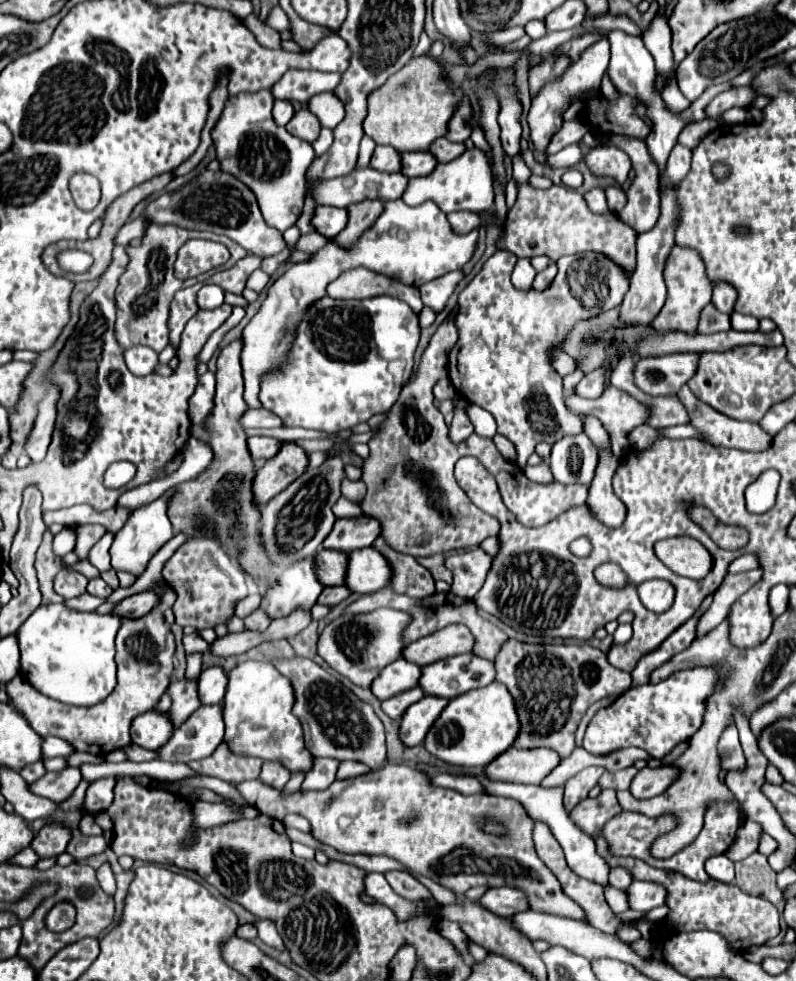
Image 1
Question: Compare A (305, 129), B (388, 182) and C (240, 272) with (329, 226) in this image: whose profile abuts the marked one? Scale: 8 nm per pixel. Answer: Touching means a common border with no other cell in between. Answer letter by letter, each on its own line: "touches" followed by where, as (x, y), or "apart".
A: apart
B: touches (333, 205)
C: apart

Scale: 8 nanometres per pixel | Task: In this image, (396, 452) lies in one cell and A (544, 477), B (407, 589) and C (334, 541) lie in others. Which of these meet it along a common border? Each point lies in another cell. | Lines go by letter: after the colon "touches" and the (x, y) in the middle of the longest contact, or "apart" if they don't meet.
A: touches (525, 475)
B: touches (395, 550)
C: touches (378, 520)

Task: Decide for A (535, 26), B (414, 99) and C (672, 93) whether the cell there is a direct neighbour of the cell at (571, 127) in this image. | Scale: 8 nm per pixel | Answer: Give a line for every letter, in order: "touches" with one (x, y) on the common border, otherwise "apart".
A: apart
B: apart
C: apart

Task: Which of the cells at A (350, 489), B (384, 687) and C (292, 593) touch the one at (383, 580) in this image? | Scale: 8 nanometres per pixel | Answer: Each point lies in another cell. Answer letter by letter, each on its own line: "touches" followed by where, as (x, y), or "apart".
A: apart
B: apart
C: apart

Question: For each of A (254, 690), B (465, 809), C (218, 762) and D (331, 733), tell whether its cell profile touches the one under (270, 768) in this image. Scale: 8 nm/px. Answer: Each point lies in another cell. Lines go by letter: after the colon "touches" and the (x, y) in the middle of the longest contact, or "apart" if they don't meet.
A: touches (280, 762)
B: touches (269, 785)
C: touches (260, 769)
D: apart

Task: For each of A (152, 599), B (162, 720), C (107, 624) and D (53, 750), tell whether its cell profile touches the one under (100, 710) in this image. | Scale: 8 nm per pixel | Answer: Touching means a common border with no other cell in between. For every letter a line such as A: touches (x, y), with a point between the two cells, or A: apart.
A: touches (142, 615)
B: touches (135, 718)
C: touches (80, 705)
D: touches (61, 739)

